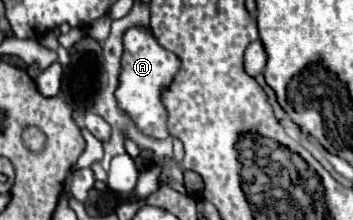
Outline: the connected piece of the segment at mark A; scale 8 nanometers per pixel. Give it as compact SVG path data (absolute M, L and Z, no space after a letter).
M142 29L126 31L122 73L120 73L120 85L116 91L116 99L118 99L120 109L124 109L134 119L138 129L150 137L156 137L156 139L168 137L166 109L160 101L160 93L166 85L170 85L178 67L180 67L180 59L172 51L158 45L158 41L150 33L142 31Z

